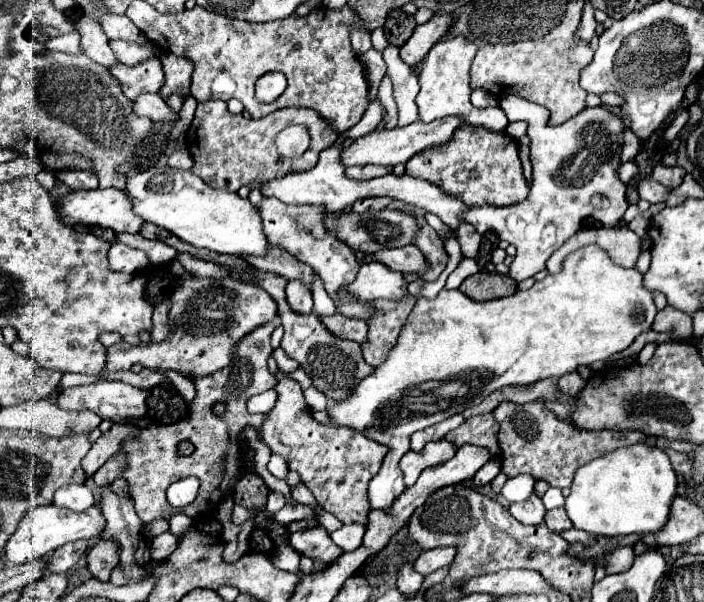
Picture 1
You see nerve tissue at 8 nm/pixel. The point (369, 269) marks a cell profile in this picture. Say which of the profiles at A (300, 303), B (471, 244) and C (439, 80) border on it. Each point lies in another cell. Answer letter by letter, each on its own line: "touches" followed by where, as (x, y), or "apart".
A: apart
B: apart
C: apart

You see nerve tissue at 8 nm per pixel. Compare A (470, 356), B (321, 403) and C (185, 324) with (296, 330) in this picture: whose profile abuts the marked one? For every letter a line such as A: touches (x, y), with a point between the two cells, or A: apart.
A: touches (354, 388)
B: touches (322, 392)
C: touches (271, 297)

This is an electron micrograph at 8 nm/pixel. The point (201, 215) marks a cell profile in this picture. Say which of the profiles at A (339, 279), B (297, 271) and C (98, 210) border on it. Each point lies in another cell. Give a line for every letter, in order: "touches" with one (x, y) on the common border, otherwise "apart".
A: touches (263, 229)
B: touches (260, 256)
C: touches (133, 206)

